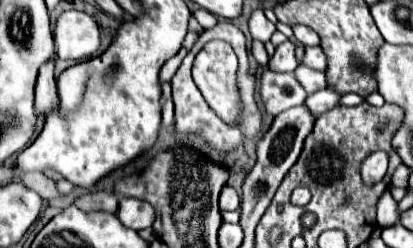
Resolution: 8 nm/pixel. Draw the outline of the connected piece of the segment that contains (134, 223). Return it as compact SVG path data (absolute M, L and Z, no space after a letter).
M121 199L119 201L119 211L117 211L119 221L135 231L149 229L155 221L155 211L147 201L141 199Z

